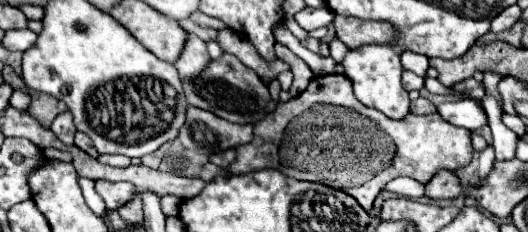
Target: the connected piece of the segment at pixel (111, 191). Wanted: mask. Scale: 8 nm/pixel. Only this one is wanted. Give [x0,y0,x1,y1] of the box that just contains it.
[96,180,136,210]

